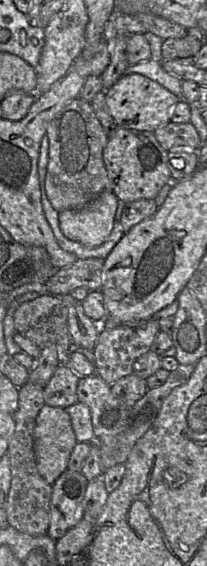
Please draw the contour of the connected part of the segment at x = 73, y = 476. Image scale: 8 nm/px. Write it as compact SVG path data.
M66 469L52 485L48 535L58 540L84 516L88 480L80 471Z

